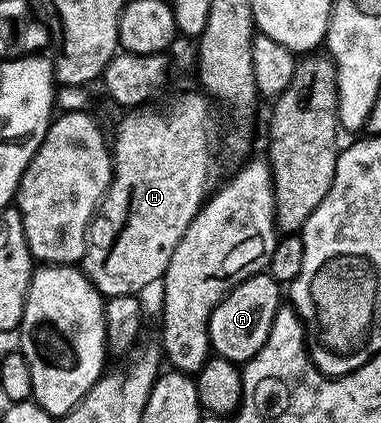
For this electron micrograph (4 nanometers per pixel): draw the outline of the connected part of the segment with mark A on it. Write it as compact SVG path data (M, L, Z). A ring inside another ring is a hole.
M269 271L257 272L249 276L240 286L236 286L212 310L212 318L208 322L208 338L215 356L223 356L233 364L242 366L251 360L268 342L268 330L272 330L272 318L276 318L280 301L278 301L280 285L273 280Z

